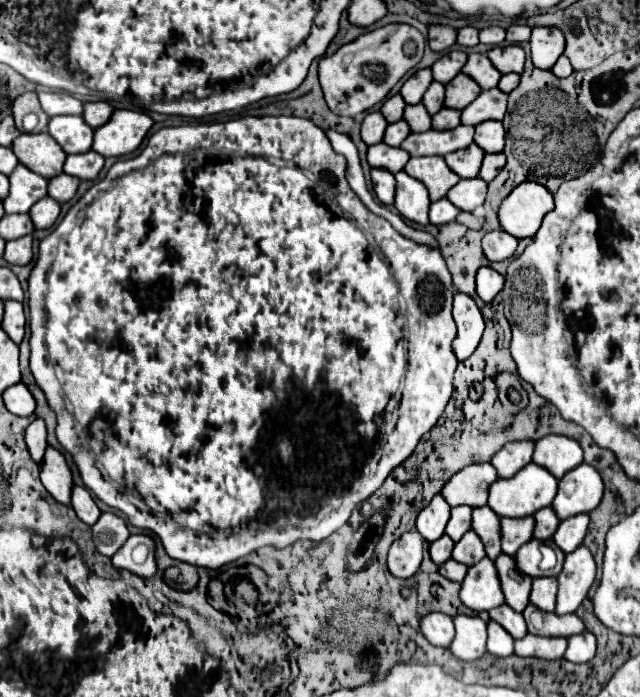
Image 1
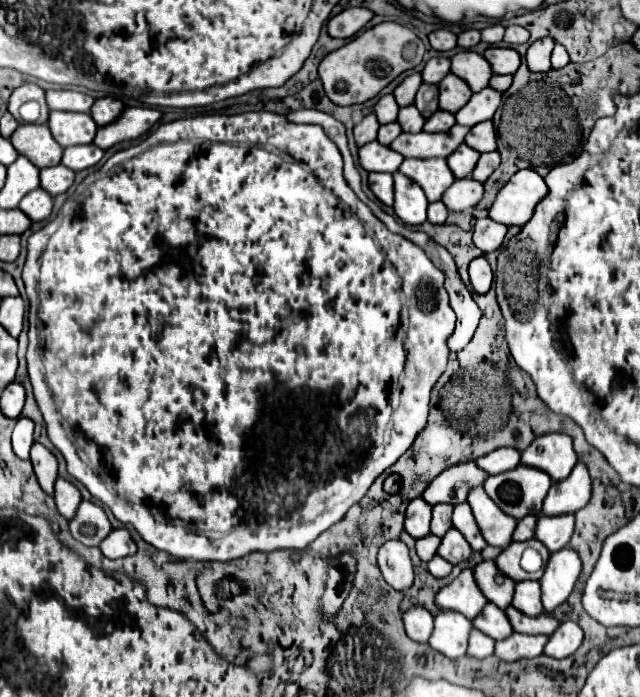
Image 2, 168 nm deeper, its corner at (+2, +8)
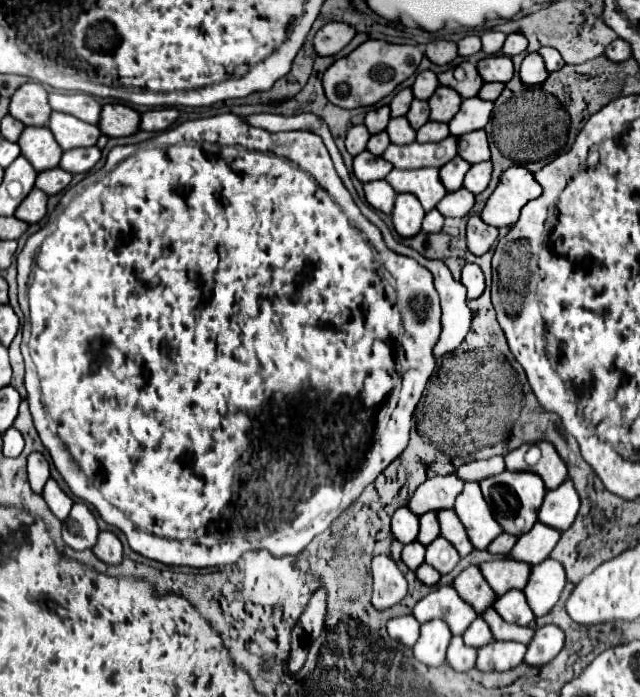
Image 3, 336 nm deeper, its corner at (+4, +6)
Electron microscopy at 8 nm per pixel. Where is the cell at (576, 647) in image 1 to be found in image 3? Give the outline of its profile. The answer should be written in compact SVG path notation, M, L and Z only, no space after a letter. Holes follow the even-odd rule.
M549 624L549 626L537 628L535 638L531 638L531 642L527 644L527 654L523 662L529 666L547 664L561 652L563 644L565 644L565 634L557 626Z

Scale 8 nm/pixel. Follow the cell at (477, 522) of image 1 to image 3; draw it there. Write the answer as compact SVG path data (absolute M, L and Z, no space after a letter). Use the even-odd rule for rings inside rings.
M439 510L437 512L437 520L439 520L439 526L441 526L441 536L455 546L459 556L467 556L473 550L473 546L471 546L467 534L465 534L463 524L453 514L453 510Z

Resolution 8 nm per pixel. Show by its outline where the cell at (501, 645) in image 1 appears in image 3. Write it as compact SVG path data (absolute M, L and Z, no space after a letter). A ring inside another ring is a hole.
M461 636L451 638L449 648L447 648L447 662L453 670L457 670L457 672L471 670L475 666L475 656L477 656L477 650L465 646Z

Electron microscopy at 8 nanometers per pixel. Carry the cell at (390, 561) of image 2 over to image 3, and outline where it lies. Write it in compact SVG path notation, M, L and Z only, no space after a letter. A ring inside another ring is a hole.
M375 556L371 562L373 596L371 604L377 610L395 606L407 594L407 580L389 556Z

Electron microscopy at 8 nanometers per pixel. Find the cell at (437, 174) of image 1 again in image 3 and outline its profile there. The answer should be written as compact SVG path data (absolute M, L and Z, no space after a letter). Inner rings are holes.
M419 168L419 170L391 170L385 178L397 194L413 194L421 202L423 210L429 212L437 202L447 194L445 186L439 180L437 168Z

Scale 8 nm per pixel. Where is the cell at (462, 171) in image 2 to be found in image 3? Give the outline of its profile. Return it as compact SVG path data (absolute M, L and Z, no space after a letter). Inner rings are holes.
M455 156L451 162L447 162L439 170L439 178L441 178L443 186L447 188L447 192L455 192L455 190L459 190L463 186L463 178L465 178L469 168L471 168L471 164L463 162L463 158Z

